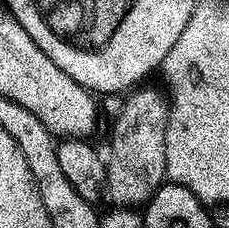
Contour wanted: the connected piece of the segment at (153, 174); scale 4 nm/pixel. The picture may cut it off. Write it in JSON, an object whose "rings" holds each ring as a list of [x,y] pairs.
{"rings":[[[140,85],[126,95],[123,107],[111,126],[111,158],[106,159],[106,197],[116,206],[142,207],[151,201],[167,178],[165,168],[165,132],[171,115],[166,93],[155,86]]]}

